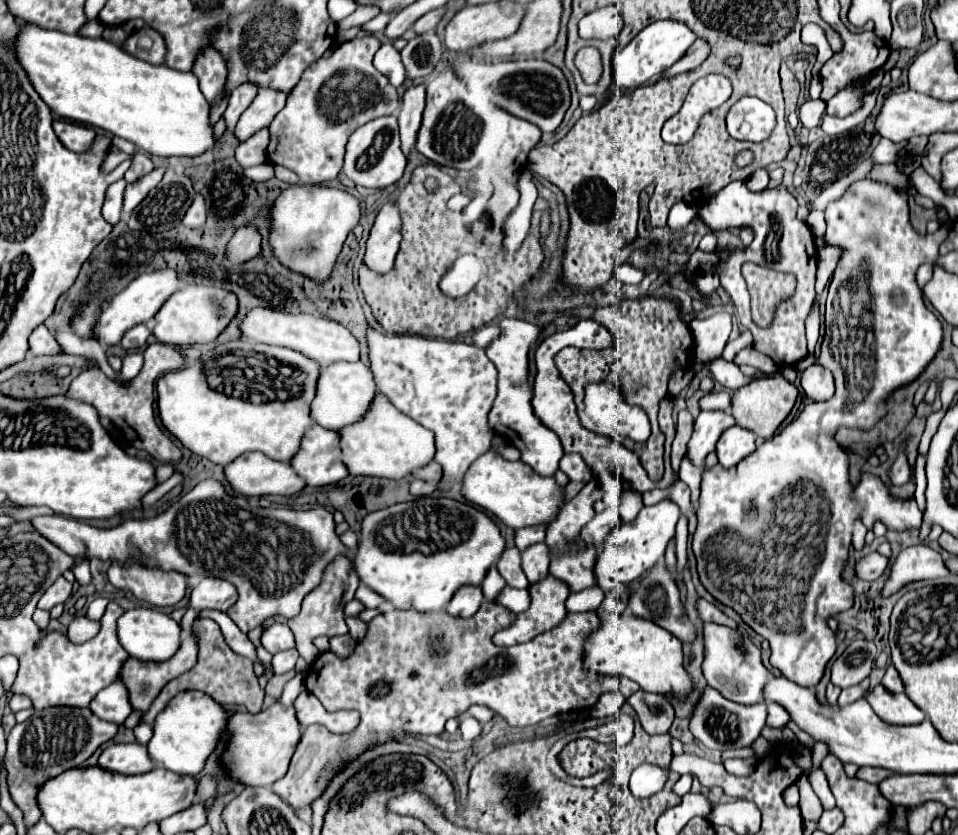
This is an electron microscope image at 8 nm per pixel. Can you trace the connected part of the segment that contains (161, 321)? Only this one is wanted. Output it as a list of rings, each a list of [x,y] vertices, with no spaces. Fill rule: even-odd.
[[[187,285],[175,295],[171,295],[165,307],[161,307],[161,311],[155,315],[153,333],[157,341],[173,347],[211,343],[237,317],[237,311],[239,311],[239,299],[233,291],[219,289],[213,285]]]

